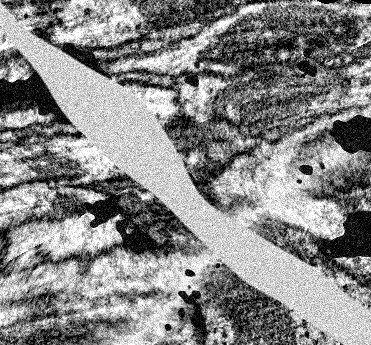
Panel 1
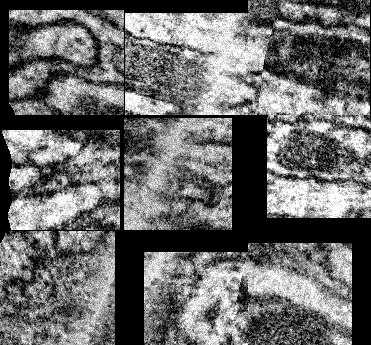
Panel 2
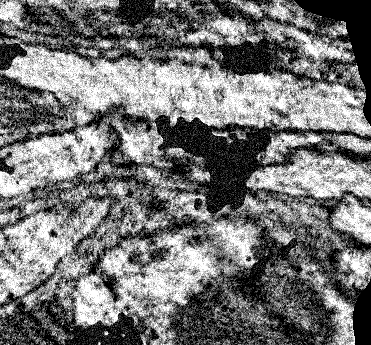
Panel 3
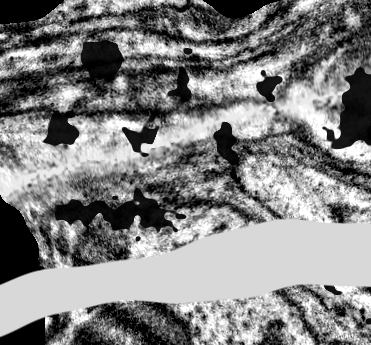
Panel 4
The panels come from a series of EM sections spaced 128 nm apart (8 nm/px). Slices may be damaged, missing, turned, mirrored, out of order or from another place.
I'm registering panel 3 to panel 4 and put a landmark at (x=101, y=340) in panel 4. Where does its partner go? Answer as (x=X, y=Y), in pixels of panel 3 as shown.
(x=290, y=313)

